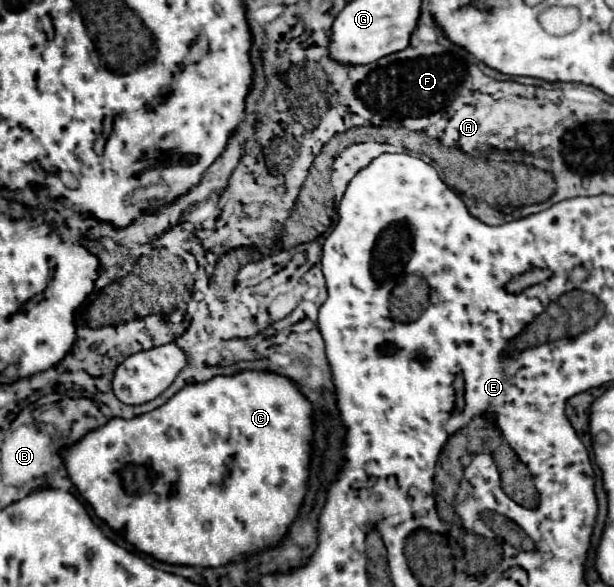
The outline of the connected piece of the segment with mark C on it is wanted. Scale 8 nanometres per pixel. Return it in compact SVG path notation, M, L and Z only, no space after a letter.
M242 371L230 377L214 377L206 383L196 383L184 387L166 401L162 407L138 415L130 421L126 419L110 419L106 425L88 431L78 443L60 449L60 457L66 465L70 481L76 485L80 495L92 505L94 513L106 521L112 529L120 531L124 539L134 545L140 553L152 555L158 561L172 565L196 565L196 567L220 567L230 561L242 559L242 555L254 553L258 549L274 545L280 537L286 535L290 523L296 519L298 509L302 505L308 481L308 465L310 465L310 441L312 441L312 405L298 391L298 387L276 373L258 373L258 371Z

